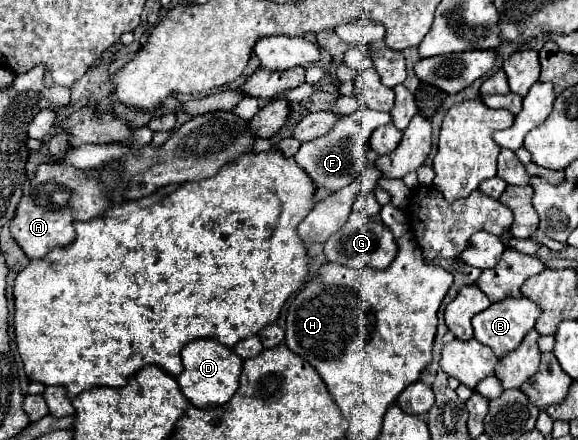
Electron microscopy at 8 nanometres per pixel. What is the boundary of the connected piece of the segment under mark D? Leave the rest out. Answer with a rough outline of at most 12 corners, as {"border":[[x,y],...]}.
{"border":[[213,338],[181,350],[177,382],[193,406],[221,408],[243,360]]}

